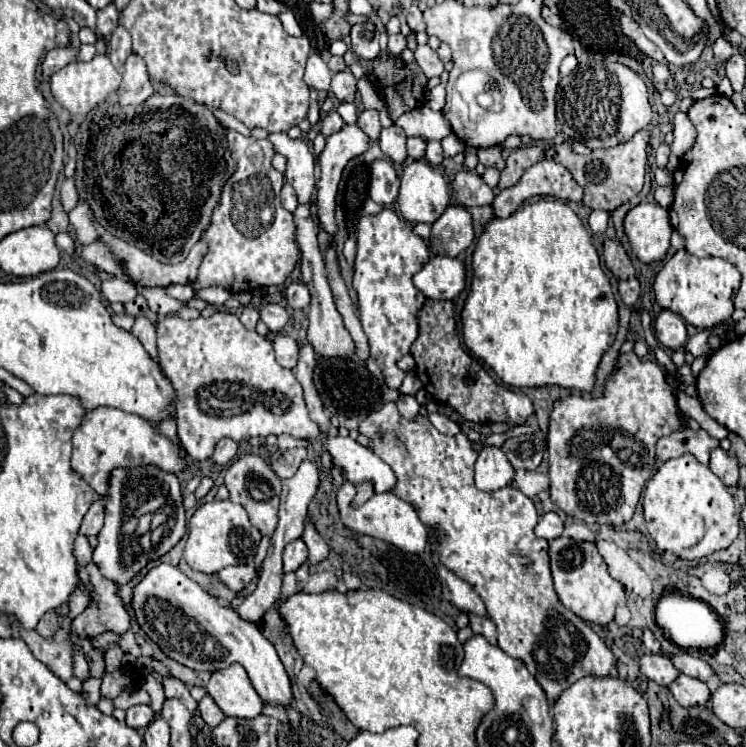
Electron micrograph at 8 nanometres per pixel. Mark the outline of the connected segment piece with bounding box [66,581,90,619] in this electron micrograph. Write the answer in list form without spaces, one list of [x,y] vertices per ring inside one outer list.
[[[78,581],[76,589],[72,591],[70,595],[70,601],[68,601],[68,619],[74,619],[76,615],[80,615],[84,611],[84,607],[88,605],[90,601],[90,591],[86,589],[86,585],[82,581]]]

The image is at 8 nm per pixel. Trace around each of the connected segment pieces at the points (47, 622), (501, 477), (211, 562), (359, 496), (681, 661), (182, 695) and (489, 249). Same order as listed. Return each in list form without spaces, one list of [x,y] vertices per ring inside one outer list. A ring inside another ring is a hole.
[[[48,611],[36,625],[36,631],[42,635],[42,637],[54,637],[54,633],[60,629],[60,615],[56,611]]]
[[[484,447],[476,461],[476,487],[482,491],[498,491],[512,483],[514,467],[498,447]]]
[[[230,499],[210,501],[210,503],[202,503],[190,519],[188,539],[184,545],[184,559],[194,571],[212,575],[228,565],[254,561],[258,543],[260,543],[260,533],[250,525],[244,507],[232,503]]]
[[[358,483],[356,485],[356,497],[352,501],[352,507],[360,507],[366,499],[370,499],[374,495],[374,487],[372,483]]]
[[[682,653],[682,655],[668,655],[672,659],[672,663],[676,665],[676,669],[680,669],[684,675],[700,679],[700,681],[710,681],[710,679],[718,679],[714,669],[700,657],[694,657],[690,653]]]
[[[166,677],[166,681],[164,681],[164,693],[166,693],[166,697],[178,697],[178,699],[182,699],[182,703],[188,707],[188,711],[192,715],[196,713],[198,703],[192,699],[188,687],[182,681],[178,681],[176,677]]]
[[[545,197],[538,203],[524,205],[518,211],[514,211],[510,217],[500,219],[494,217],[484,225],[484,233],[478,237],[474,255],[472,255],[472,283],[470,283],[470,293],[466,297],[464,309],[462,309],[462,337],[466,347],[480,357],[484,363],[488,363],[498,377],[502,377],[504,383],[512,387],[542,387],[542,385],[560,385],[566,389],[578,389],[578,391],[590,391],[594,385],[594,373],[596,367],[604,355],[604,351],[612,345],[616,331],[618,331],[618,309],[614,301],[614,293],[610,287],[608,277],[604,275],[600,267],[598,253],[590,241],[590,233],[578,219],[578,215],[572,211],[572,207],[567,202]]]

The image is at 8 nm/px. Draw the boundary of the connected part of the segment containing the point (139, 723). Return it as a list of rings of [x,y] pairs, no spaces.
[[[132,705],[126,711],[126,725],[132,729],[146,729],[152,721],[152,715],[154,711],[150,709],[150,705]]]

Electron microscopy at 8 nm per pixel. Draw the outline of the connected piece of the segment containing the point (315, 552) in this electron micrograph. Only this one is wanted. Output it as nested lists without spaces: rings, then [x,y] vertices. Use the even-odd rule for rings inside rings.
[[[310,517],[304,519],[302,539],[304,539],[306,547],[310,549],[310,557],[308,557],[310,563],[318,563],[318,561],[322,561],[322,559],[328,557],[328,545],[326,545],[324,539],[320,537],[320,533],[316,531],[316,527],[314,527],[314,523],[312,523]]]

